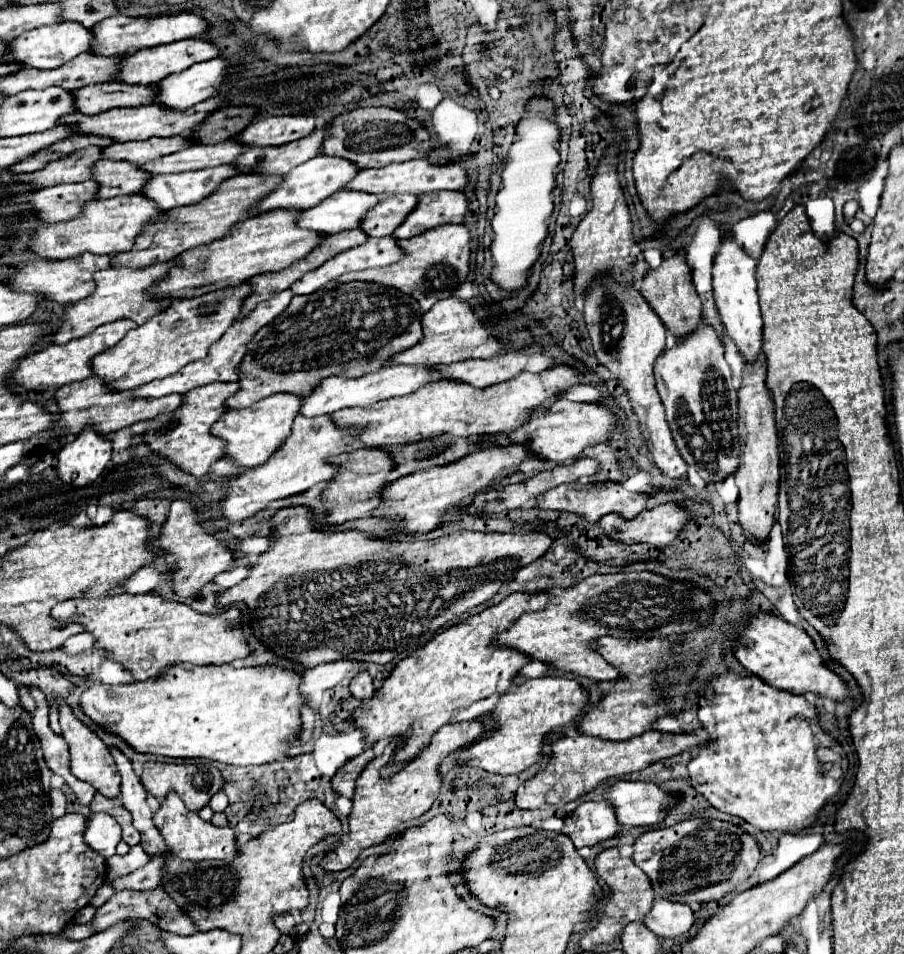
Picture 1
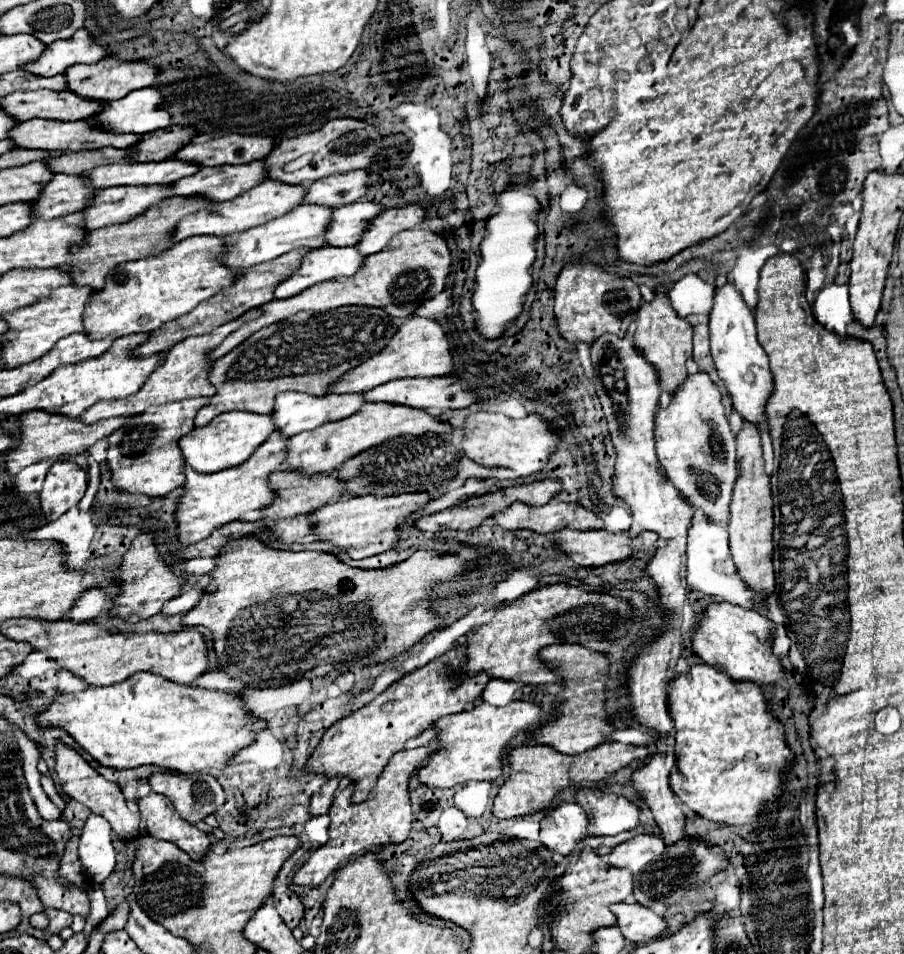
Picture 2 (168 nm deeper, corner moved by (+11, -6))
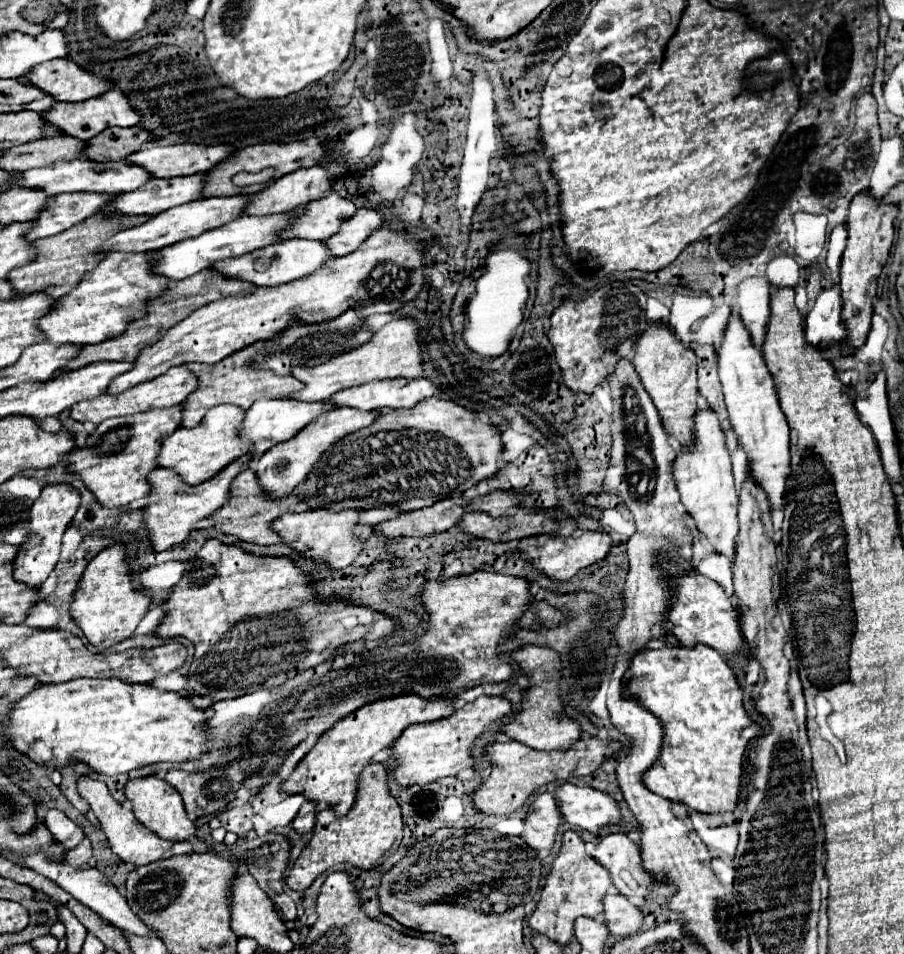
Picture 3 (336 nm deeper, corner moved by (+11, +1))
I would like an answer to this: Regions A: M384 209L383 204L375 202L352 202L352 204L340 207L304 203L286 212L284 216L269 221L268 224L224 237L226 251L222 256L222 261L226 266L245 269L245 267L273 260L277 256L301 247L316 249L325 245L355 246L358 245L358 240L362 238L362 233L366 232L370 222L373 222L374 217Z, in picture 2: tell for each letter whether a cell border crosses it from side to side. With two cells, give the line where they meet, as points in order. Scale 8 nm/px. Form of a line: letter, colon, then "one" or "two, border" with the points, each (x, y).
A: two, border (334, 207), (328, 227), (325, 230), (326, 244)

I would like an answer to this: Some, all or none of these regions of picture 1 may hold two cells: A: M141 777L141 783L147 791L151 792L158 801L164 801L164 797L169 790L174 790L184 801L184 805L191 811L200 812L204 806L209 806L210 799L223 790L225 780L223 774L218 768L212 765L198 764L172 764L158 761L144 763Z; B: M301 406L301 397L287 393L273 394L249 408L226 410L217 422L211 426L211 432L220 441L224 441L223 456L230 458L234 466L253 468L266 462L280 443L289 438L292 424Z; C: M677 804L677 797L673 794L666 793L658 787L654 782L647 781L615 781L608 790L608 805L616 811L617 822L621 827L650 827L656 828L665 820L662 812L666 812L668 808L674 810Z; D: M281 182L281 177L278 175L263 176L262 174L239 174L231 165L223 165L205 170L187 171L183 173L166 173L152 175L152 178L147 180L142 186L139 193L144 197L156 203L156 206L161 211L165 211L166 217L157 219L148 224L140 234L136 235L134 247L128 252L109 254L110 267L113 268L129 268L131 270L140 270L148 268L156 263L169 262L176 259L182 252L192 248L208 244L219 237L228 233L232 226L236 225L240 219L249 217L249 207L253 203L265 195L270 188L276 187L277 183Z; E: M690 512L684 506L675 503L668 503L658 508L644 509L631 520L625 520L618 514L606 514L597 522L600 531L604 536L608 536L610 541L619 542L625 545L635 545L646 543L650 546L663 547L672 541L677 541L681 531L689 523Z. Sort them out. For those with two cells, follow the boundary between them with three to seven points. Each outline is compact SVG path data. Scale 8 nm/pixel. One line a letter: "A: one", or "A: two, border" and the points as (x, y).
A: one
B: one
C: one
D: two, border (238, 173), (225, 178), (207, 196), (198, 201), (176, 205), (165, 211)
E: one

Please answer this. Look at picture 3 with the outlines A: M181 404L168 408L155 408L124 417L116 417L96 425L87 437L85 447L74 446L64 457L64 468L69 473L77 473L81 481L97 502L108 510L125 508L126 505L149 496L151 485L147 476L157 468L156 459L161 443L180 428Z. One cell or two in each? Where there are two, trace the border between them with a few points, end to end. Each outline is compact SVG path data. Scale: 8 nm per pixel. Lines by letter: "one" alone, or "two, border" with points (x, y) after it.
A: one

